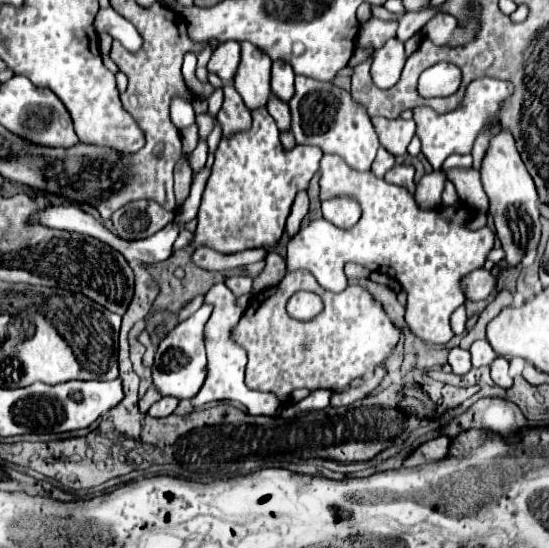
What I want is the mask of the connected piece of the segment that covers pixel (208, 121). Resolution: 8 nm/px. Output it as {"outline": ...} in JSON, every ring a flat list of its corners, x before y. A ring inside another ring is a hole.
{"outline":[[203,112,203,114,199,114,199,116,197,116,197,126,199,126,199,138,201,138,201,140,207,140,215,124,217,124,217,118,215,118,213,114,209,114,209,112]]}

